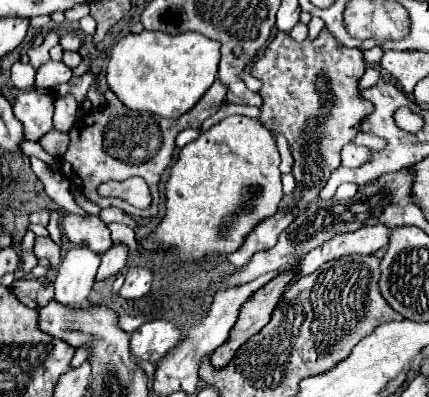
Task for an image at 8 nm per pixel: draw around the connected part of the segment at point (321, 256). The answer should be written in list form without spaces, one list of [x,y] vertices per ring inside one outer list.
[[[372,225],[372,227],[352,231],[352,233],[336,235],[330,241],[324,241],[322,245],[318,245],[310,253],[306,253],[298,261],[296,273],[298,273],[298,277],[304,277],[304,275],[316,271],[324,261],[344,257],[344,255],[354,255],[354,253],[358,253],[358,255],[376,253],[380,247],[388,245],[388,239],[390,239],[390,227],[386,227],[386,225]]]

